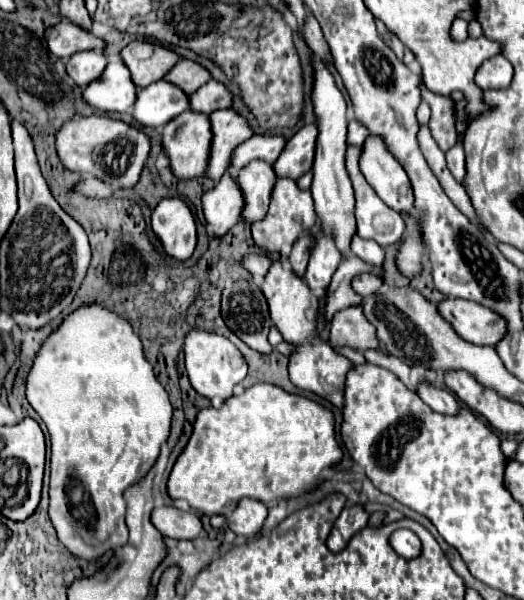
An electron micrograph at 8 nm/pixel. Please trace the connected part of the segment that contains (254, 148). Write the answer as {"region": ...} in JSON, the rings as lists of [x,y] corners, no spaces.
{"region":[[[253,135],[251,139],[243,141],[233,151],[231,161],[229,161],[229,173],[231,173],[231,177],[239,169],[243,169],[245,165],[249,165],[255,159],[273,163],[279,157],[279,153],[281,153],[283,147],[285,147],[285,139],[279,137],[279,135],[275,135],[275,137],[271,137],[271,135]]]}

